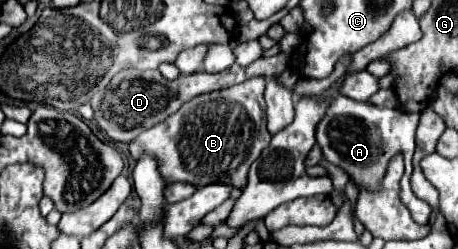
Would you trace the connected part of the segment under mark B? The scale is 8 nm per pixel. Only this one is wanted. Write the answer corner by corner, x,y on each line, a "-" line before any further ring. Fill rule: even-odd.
251,77
239,85
193,97
169,119
133,139
129,143
129,153
135,161
143,155
153,157
167,183
181,181
195,187
223,183
243,189
247,181
247,165
261,155
271,137
265,125
263,91
265,77

